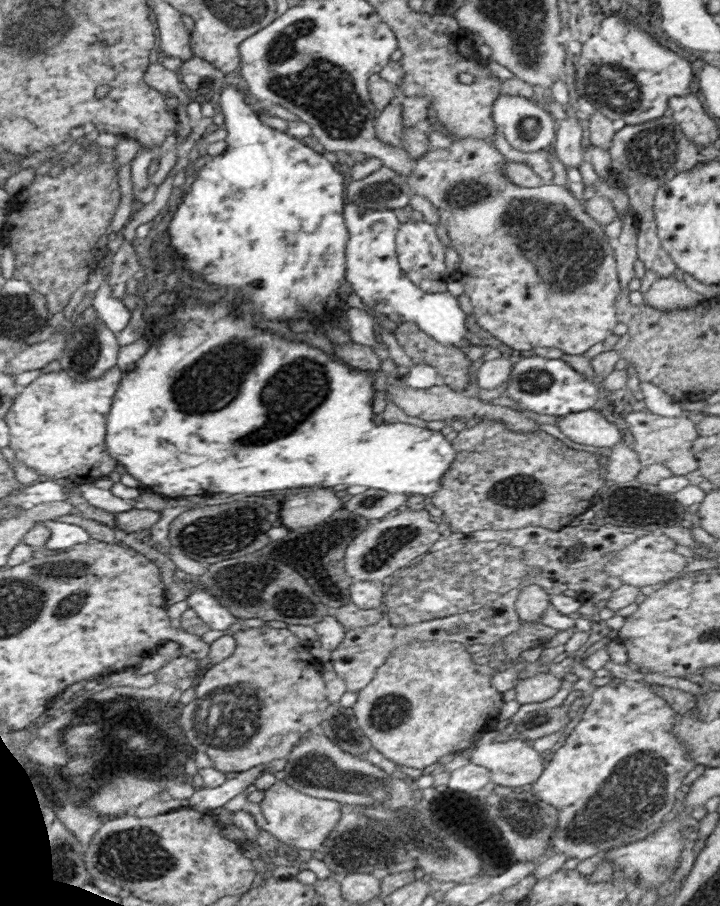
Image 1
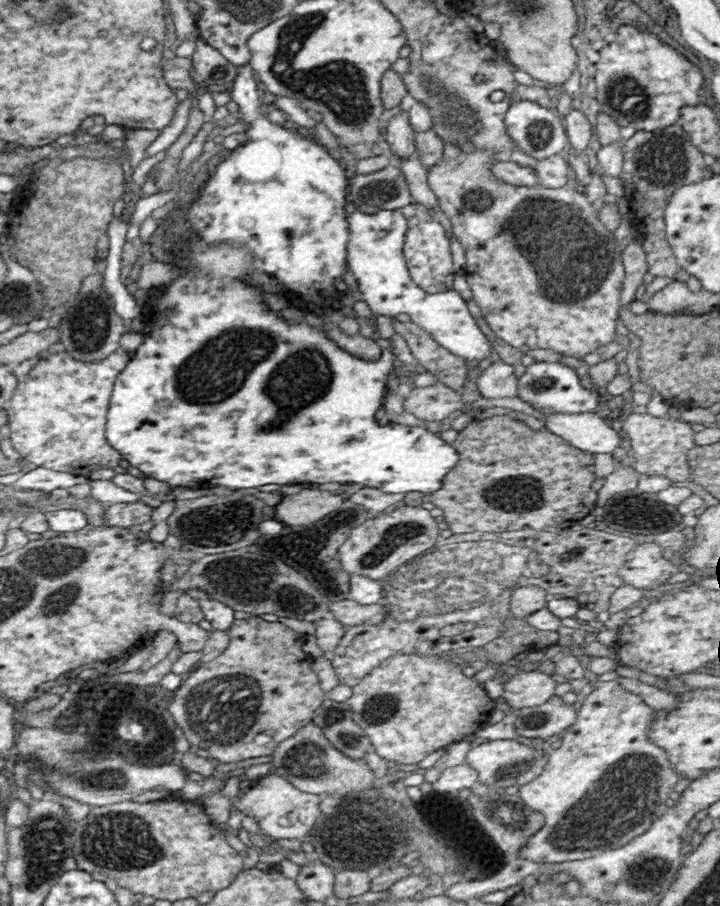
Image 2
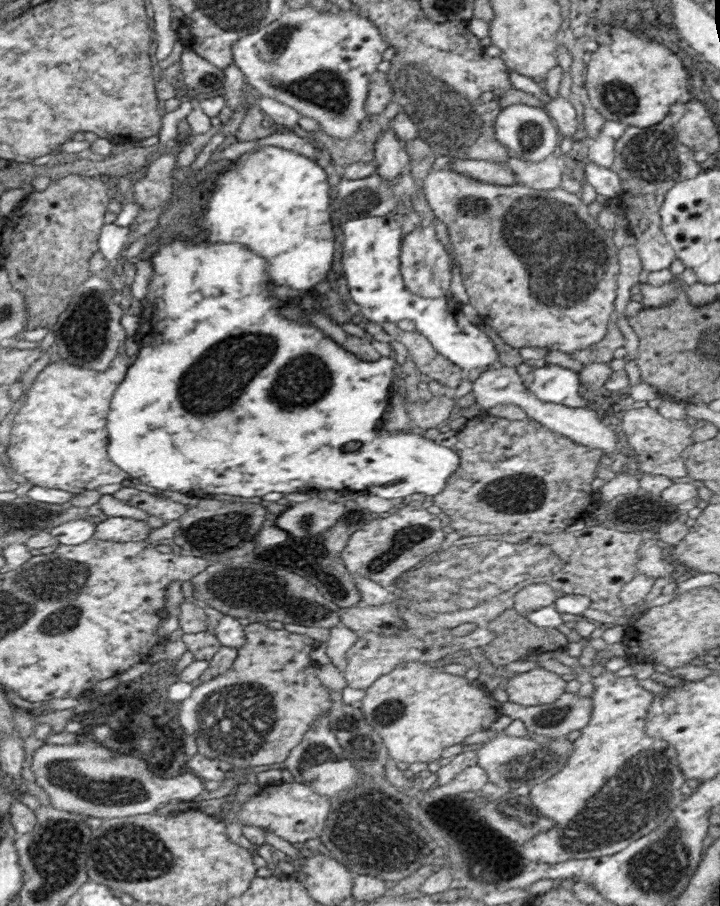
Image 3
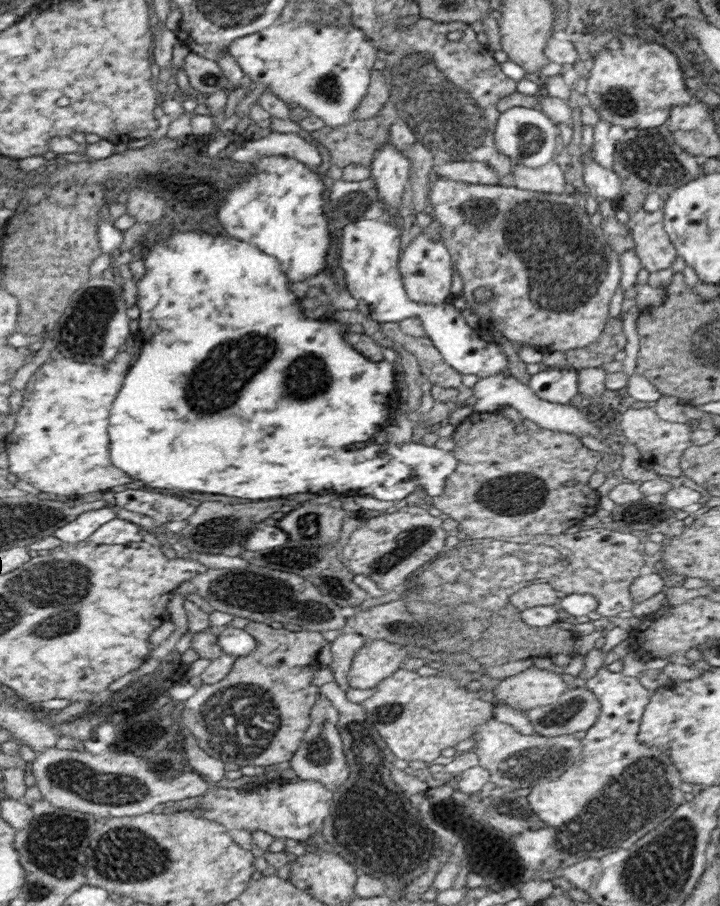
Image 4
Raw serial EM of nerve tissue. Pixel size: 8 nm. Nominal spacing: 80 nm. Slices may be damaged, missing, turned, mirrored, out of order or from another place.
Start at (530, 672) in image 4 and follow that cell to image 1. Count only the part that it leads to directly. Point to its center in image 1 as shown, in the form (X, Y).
(539, 688)

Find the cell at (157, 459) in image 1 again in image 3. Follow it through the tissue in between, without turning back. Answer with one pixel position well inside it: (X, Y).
(213, 300)

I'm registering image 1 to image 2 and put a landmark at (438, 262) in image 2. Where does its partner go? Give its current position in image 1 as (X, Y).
(432, 264)

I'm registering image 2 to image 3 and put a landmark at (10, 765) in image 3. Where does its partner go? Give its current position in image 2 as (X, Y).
(0, 749)

